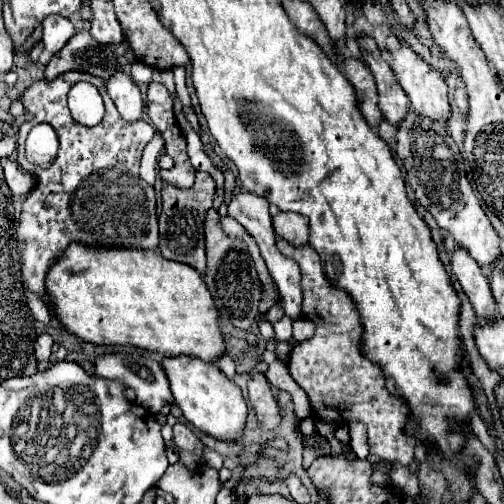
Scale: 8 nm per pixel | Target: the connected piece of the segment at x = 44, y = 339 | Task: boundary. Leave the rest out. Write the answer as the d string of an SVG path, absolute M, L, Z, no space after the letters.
M40 334L38 338L36 338L36 358L38 358L38 362L46 362L48 358L50 358L50 348L52 348L52 336L50 334Z

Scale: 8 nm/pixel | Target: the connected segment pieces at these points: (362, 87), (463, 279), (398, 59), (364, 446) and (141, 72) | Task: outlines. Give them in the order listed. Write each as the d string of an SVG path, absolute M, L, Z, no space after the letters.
M346 58L344 60L344 76L352 82L358 98L358 106L362 116L366 118L370 128L376 128L382 120L382 112L378 108L378 94L376 94L376 82L370 72L370 68L362 60Z
M462 246L452 252L450 266L454 276L462 284L462 290L470 298L476 316L496 316L496 302L492 300L488 278L478 262Z
M400 40L396 52L390 54L390 66L396 72L396 76L400 76L400 86L404 88L406 96L410 98L410 104L416 112L424 114L424 116L432 116L434 120L446 122L450 118L450 104L448 104L448 96L446 96L446 82L440 70L436 70L434 66L426 64L414 50L410 44L406 44L404 40Z
M352 420L348 426L350 426L350 446L352 446L354 454L358 458L366 458L368 456L368 436L366 436L364 422Z
M134 62L132 64L132 78L136 84L148 84L150 76L152 76L152 66L144 64L144 62Z

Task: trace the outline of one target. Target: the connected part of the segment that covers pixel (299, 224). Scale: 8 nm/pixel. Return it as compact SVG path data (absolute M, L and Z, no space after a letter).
M278 212L272 218L274 232L292 244L308 242L308 218L296 212Z

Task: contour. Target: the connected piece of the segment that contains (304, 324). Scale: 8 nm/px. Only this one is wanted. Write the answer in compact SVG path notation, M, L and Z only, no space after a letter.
M306 318L302 320L296 320L294 322L294 340L296 342L302 342L302 340L308 340L314 336L314 324Z

